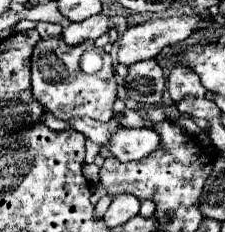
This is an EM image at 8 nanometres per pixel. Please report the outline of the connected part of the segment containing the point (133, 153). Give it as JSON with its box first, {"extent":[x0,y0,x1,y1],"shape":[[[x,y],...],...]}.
{"extent":[107,127,161,163],"shape":[[[117,127],[117,131],[107,141],[107,149],[121,163],[139,161],[139,159],[151,155],[159,145],[161,145],[159,135],[149,127],[141,127],[141,129],[139,127],[137,129]]]}

